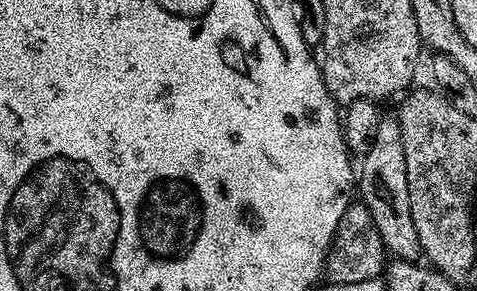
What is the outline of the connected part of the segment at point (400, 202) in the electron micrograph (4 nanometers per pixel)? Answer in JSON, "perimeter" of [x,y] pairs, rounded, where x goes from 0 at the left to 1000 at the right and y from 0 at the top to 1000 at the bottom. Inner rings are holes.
{"perimeter":[[[803,388],[788,436],[780,509],[757,533],[746,584],[746,667],[780,729],[788,797],[797,797],[803,845],[828,890],[868,893],[885,873],[872,770],[864,770],[864,701],[855,687],[855,577],[847,564],[847,488],[839,426],[824,388]]]}

